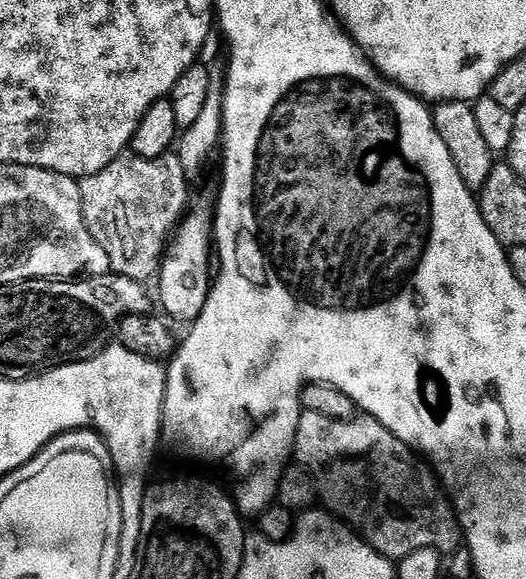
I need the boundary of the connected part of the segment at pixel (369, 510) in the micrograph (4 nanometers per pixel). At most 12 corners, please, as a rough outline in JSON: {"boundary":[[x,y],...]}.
{"boundary":[[302,411],[324,507],[397,562],[462,543],[434,469],[375,417]]}

